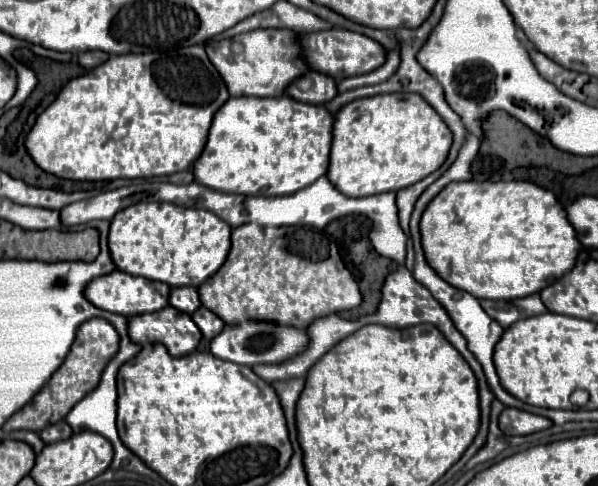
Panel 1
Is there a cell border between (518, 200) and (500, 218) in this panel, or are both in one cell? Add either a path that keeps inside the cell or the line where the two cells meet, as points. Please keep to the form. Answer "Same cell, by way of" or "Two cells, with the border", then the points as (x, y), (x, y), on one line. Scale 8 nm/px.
Same cell, by way of (510, 214)

